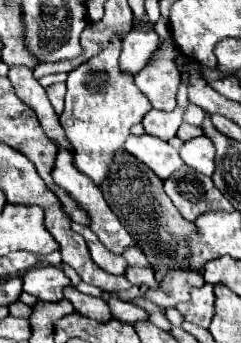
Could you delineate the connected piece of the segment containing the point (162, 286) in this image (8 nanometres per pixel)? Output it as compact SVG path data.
M168 270L162 282L146 292L146 298L160 308L174 308L180 302L190 300L190 288L204 286L204 278L200 272L192 270Z

